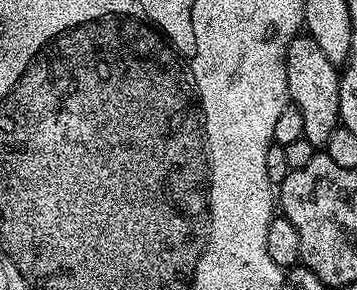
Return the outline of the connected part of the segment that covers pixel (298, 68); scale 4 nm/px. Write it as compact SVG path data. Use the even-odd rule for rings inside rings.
M297 34L287 45L287 57L285 58L287 69L287 89L292 106L299 109L303 116L303 137L311 141L314 149L321 149L325 142L339 131L341 114L339 113L339 85L341 76L338 64L327 61L323 49L315 45L310 35Z

